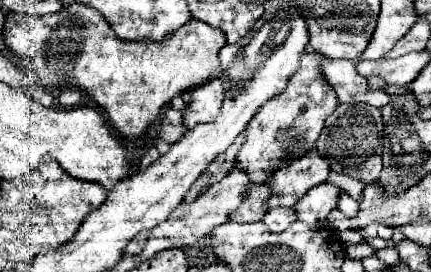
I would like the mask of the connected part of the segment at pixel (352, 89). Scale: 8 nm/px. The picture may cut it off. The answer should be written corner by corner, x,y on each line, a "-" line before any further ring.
322,59
322,75
328,85
336,91
340,103
368,103
372,107
382,107
388,103
386,91
372,91
366,85
366,79
356,73
354,61
338,61
338,59

